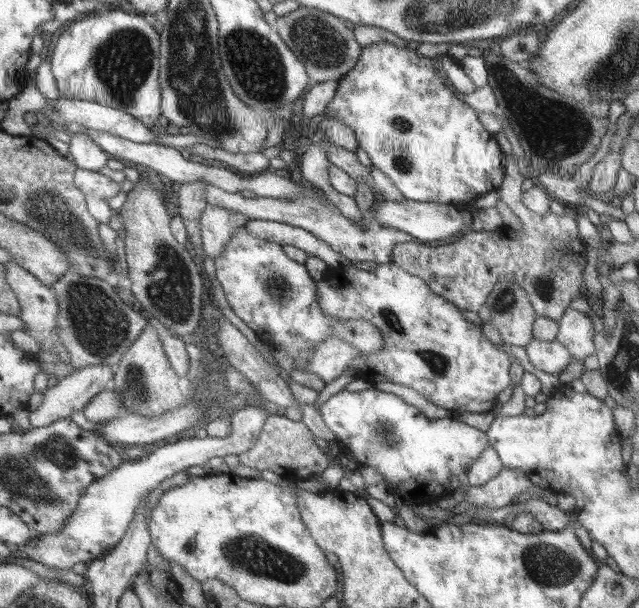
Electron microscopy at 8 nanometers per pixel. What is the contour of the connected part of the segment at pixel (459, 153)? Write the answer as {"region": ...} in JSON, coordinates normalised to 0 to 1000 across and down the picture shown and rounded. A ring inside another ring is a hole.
{"region":[[[609,69],[571,76],[565,79],[559,105],[527,132],[524,155],[505,181],[505,191],[527,194],[549,214],[559,243],[581,263],[587,280],[621,306],[634,329],[731,345],[734,332],[781,313],[790,283],[790,253],[784,253],[775,224],[756,214],[746,184],[703,151],[678,115],[681,102],[674,95],[662,95],[649,82],[637,82],[637,76],[624,79]]]}

